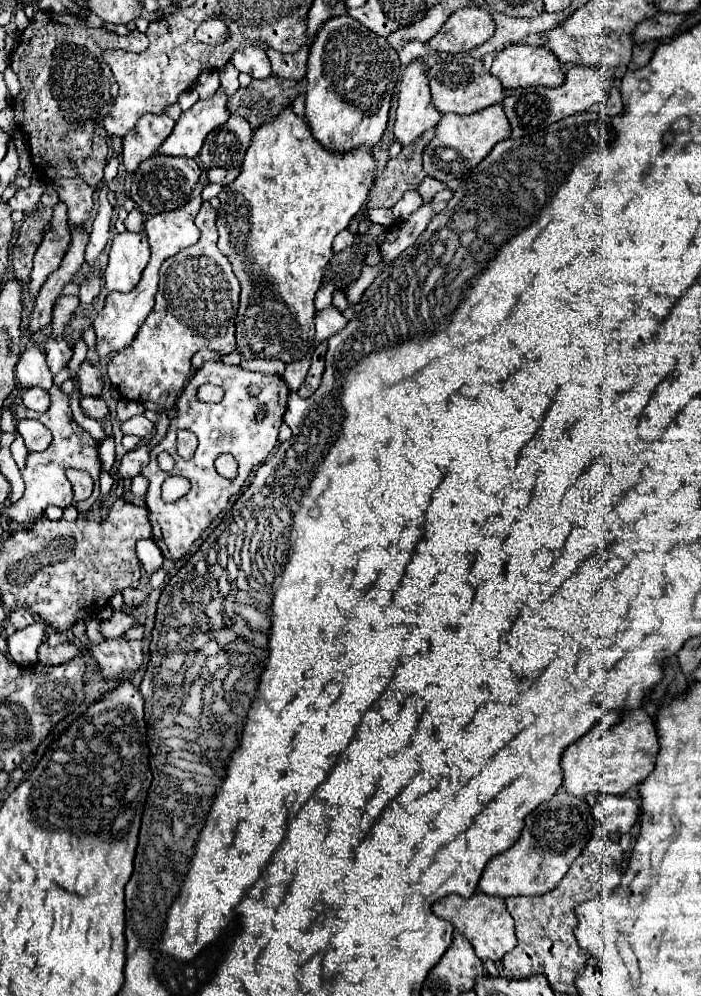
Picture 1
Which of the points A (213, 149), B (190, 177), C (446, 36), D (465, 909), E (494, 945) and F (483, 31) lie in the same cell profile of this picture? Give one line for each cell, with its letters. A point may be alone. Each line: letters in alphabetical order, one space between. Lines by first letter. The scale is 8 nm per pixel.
A
B
C F
D E

